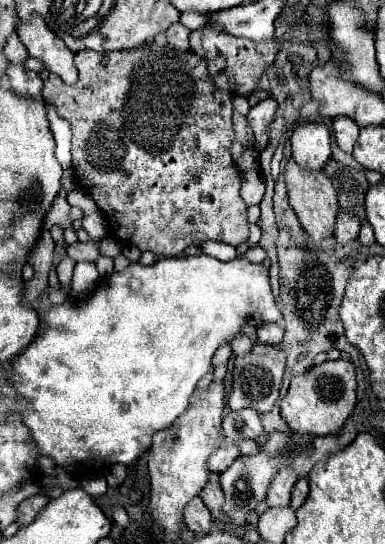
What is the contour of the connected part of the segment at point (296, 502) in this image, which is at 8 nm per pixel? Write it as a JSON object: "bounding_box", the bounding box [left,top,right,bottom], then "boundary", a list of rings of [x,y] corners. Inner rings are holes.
{"bounding_box":[291,477,309,509],"boundary":[[[301,477],[295,487],[293,487],[293,493],[291,493],[291,507],[293,509],[299,509],[303,505],[303,501],[307,499],[309,495],[309,481],[305,477]]]}

